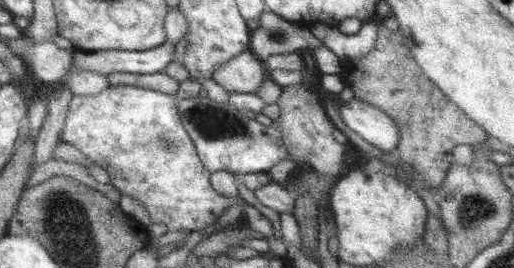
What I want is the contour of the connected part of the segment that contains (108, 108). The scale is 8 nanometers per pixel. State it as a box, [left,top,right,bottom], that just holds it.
[62,85,241,236]

